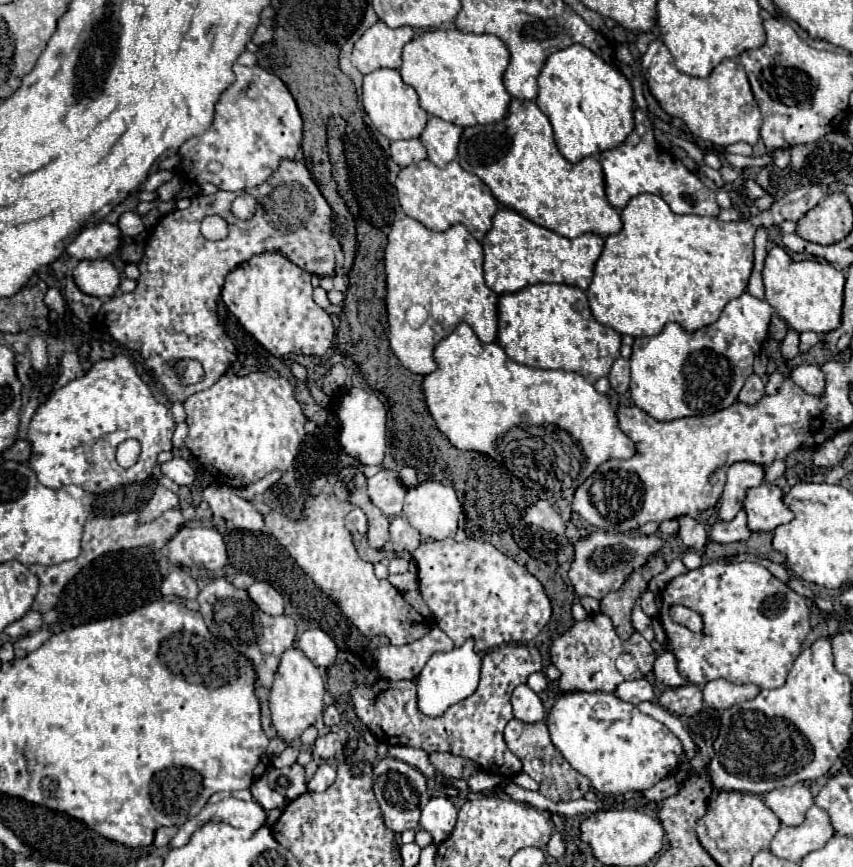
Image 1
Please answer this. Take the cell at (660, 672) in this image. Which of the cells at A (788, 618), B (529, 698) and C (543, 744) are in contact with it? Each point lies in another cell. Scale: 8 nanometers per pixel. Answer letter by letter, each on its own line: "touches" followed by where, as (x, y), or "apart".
A: touches (676, 666)
B: apart
C: apart

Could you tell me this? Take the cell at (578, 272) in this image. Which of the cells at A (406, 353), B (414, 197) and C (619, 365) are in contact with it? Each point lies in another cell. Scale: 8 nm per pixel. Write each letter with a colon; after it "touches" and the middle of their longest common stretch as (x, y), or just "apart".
A: touches (483, 270)
B: touches (491, 223)
C: apart

